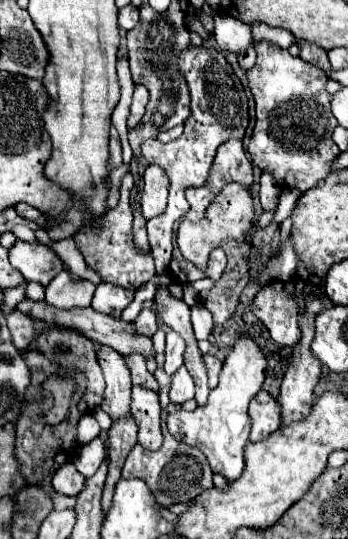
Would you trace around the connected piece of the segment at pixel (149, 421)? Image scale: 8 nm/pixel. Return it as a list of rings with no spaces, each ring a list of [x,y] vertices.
[[[132,386],[132,416],[140,428],[138,444],[148,450],[158,450],[162,446],[158,394],[144,386]]]

